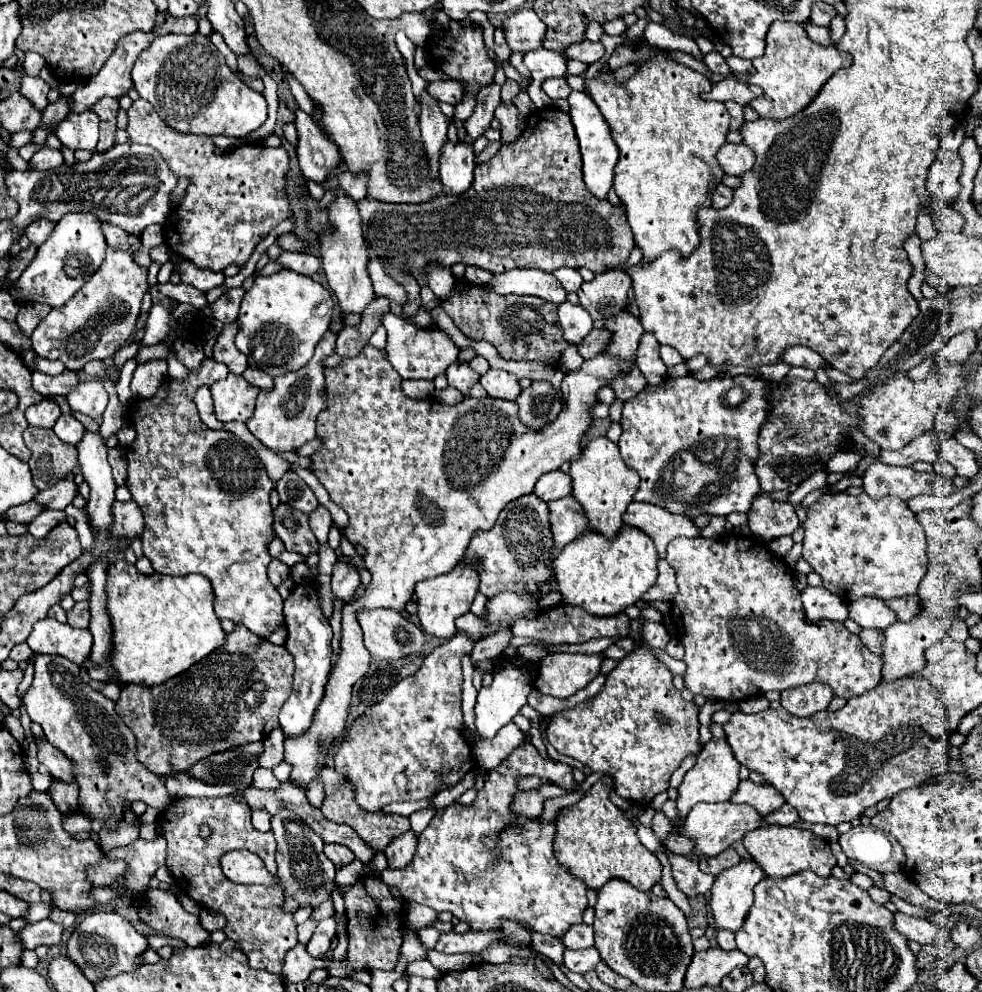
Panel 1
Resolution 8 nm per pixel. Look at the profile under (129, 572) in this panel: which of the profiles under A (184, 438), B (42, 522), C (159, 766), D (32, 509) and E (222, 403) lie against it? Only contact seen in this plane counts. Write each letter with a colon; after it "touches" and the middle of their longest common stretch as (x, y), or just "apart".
A: touches (204, 577)
B: apart
C: touches (180, 672)
D: apart
E: apart

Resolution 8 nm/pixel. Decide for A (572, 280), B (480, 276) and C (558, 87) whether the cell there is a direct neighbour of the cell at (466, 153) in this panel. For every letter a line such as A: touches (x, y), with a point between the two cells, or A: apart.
A: apart
B: apart
C: apart

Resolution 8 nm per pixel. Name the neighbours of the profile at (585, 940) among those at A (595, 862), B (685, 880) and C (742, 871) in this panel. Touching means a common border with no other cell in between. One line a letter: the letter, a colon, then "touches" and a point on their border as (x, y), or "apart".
A: apart
B: apart
C: apart

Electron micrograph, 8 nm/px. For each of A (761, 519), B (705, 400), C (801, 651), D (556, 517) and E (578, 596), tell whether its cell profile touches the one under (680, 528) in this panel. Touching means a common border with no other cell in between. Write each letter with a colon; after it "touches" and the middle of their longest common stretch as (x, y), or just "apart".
A: apart
B: touches (664, 508)
C: touches (678, 537)
D: apart
E: touches (645, 534)

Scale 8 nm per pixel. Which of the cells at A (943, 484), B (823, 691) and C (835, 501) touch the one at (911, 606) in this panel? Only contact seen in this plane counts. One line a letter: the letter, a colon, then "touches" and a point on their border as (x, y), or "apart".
A: apart
B: apart
C: touches (899, 597)

